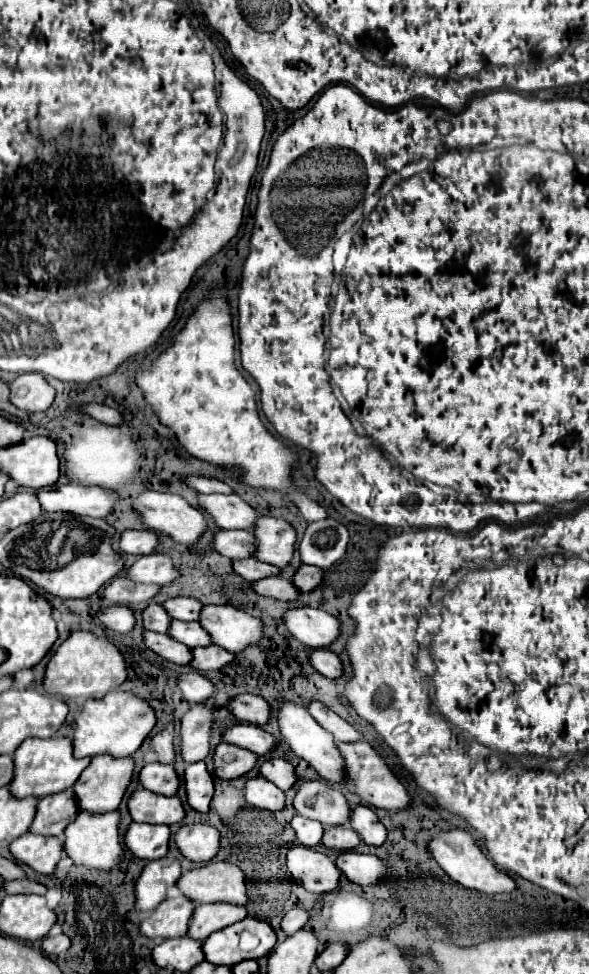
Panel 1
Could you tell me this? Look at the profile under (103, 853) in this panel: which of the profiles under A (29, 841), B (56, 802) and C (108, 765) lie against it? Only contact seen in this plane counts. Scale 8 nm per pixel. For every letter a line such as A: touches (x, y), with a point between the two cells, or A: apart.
A: touches (63, 846)
B: touches (70, 823)
C: touches (96, 814)

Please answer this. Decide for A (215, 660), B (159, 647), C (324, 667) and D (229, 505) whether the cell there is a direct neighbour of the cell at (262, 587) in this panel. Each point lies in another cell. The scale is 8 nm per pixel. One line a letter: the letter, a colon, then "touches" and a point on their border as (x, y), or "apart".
A: apart
B: apart
C: apart
D: apart

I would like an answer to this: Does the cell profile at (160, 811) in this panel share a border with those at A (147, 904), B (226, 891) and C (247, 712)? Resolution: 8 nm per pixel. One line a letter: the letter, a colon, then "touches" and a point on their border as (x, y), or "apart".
A: apart
B: apart
C: apart

